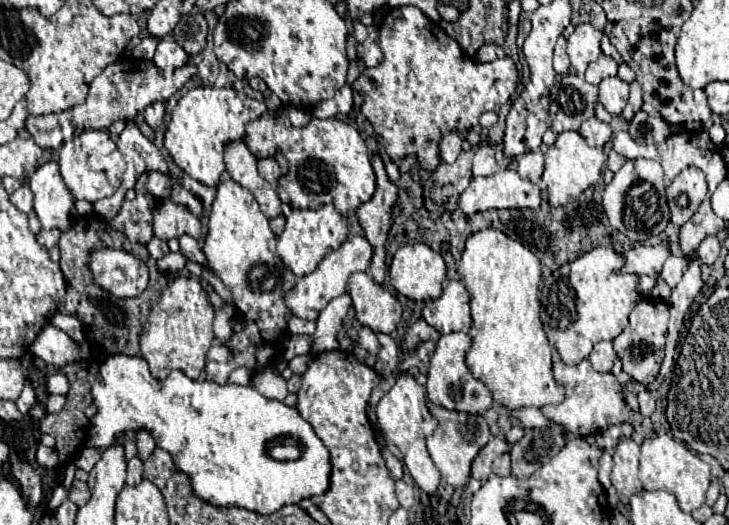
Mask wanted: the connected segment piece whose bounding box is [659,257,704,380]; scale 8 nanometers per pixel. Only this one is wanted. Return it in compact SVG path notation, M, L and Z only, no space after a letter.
M692 257L688 263L688 269L682 277L682 281L672 289L670 297L670 320L664 349L664 359L659 372L659 379L664 380L670 375L675 364L674 355L679 342L679 331L682 327L684 313L690 309L694 297L702 289L702 279L700 279L700 261L698 257Z

